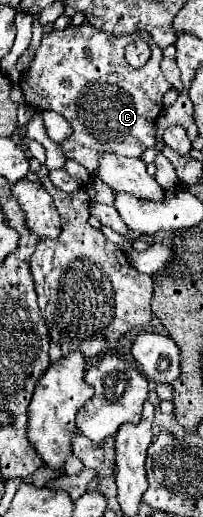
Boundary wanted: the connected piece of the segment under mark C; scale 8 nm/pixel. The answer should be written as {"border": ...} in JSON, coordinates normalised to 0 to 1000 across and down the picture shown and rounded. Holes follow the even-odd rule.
{"border":[[[448,46],[330,50],[320,58],[261,58],[241,66],[212,66],[212,77],[172,97],[172,116],[153,132],[103,147],[94,162],[133,201],[261,213],[320,232],[340,232],[340,240],[360,244],[360,267],[300,275],[300,286],[340,309],[369,309],[438,333],[458,333],[478,329],[478,302],[498,298],[695,302],[704,290],[764,282],[764,232],[803,213],[803,182],[842,170],[783,132],[793,112],[803,97],[754,81],[734,62],[557,70],[478,58]],[[655,77],[714,77],[744,89],[754,108],[704,132],[645,132],[616,116],[616,89]]]}

